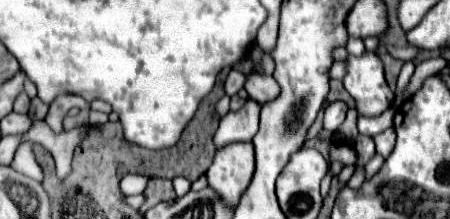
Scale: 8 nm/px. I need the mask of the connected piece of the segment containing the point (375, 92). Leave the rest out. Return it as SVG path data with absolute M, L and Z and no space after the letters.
M374 52L364 56L348 56L348 74L344 88L356 100L356 110L362 116L380 116L394 102L394 92L384 80L384 68Z

